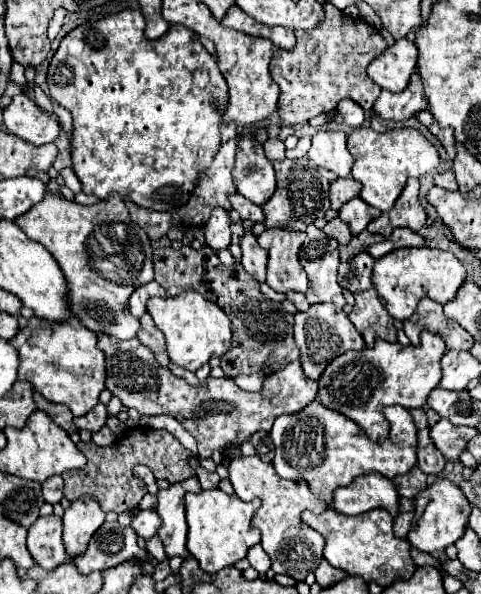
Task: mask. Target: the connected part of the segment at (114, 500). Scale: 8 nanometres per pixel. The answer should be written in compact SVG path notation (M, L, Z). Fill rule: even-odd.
M133 427L129 430L119 441L115 441L107 447L99 447L93 441L89 441L87 445L83 441L77 443L77 447L87 457L87 465L79 471L63 473L65 497L69 501L79 499L81 495L89 495L99 501L99 505L105 513L107 511L123 513L123 511L139 505L139 501L147 493L147 487L141 479L137 479L133 475L133 467L137 463L149 467L153 471L155 479L167 479L169 483L179 483L179 481L185 481L187 477L195 475L195 469L189 463L193 453L189 449L185 449L177 441L177 437L171 435L167 429Z

